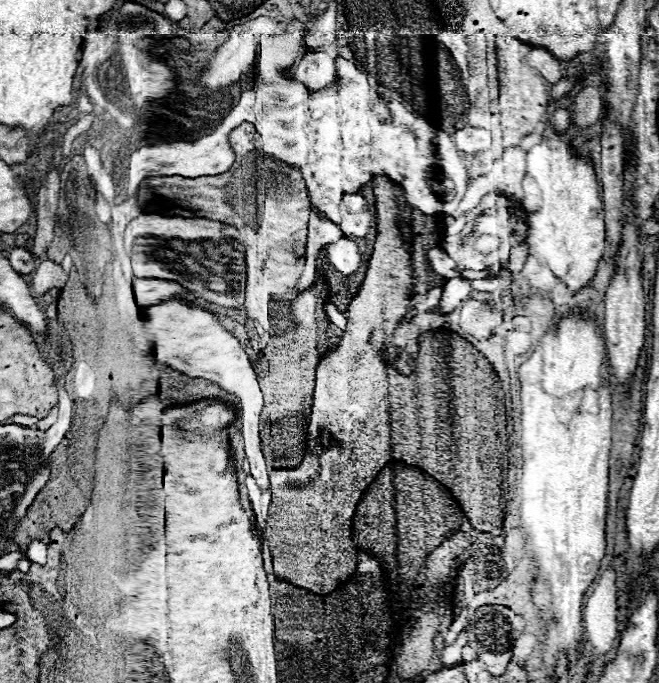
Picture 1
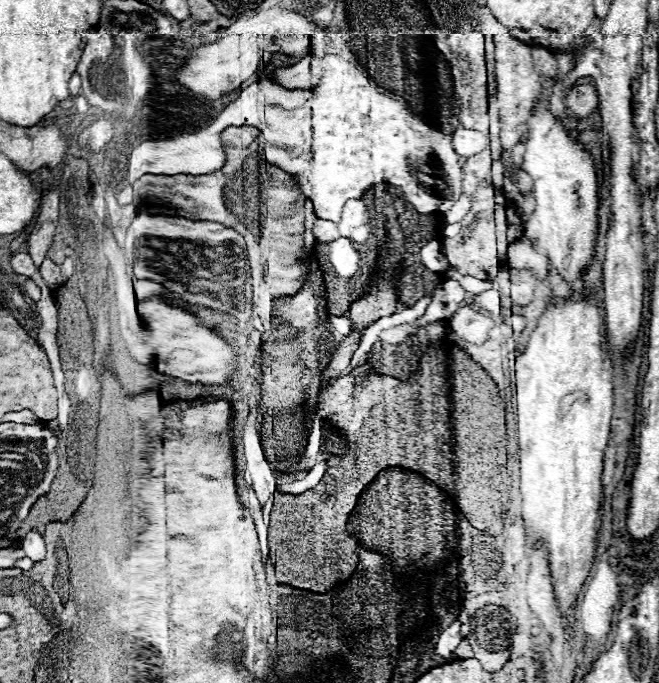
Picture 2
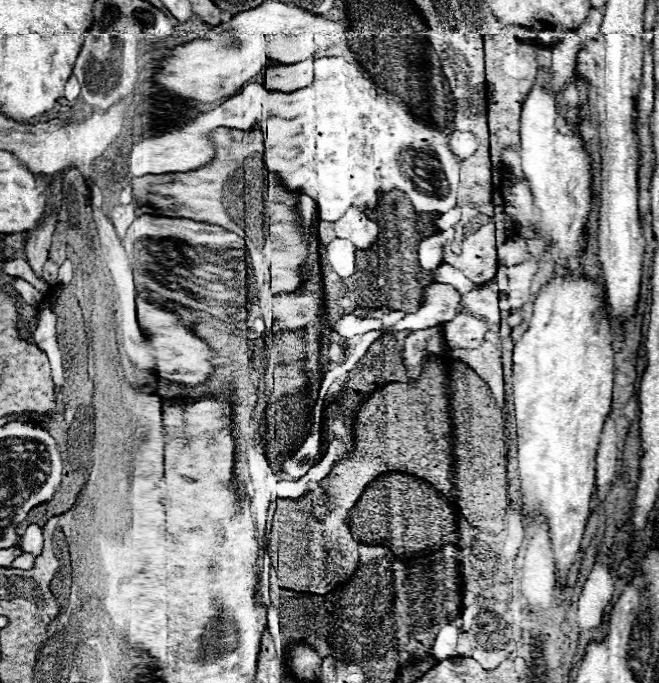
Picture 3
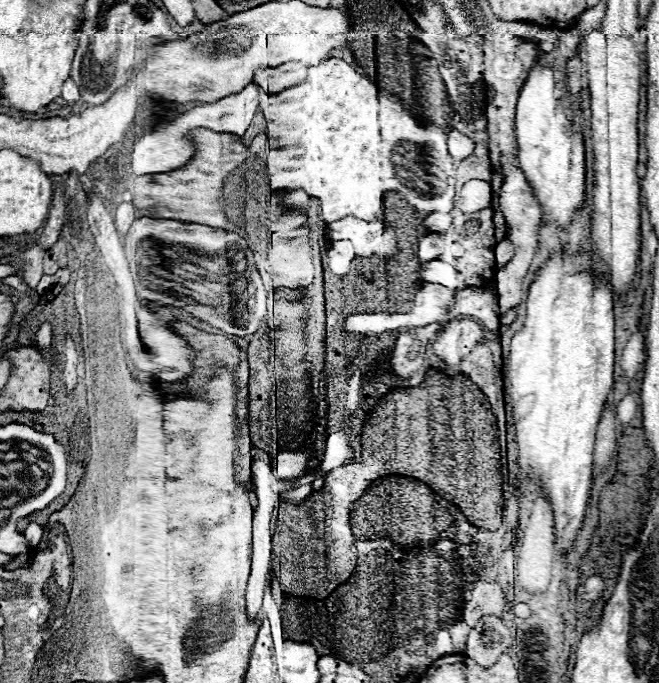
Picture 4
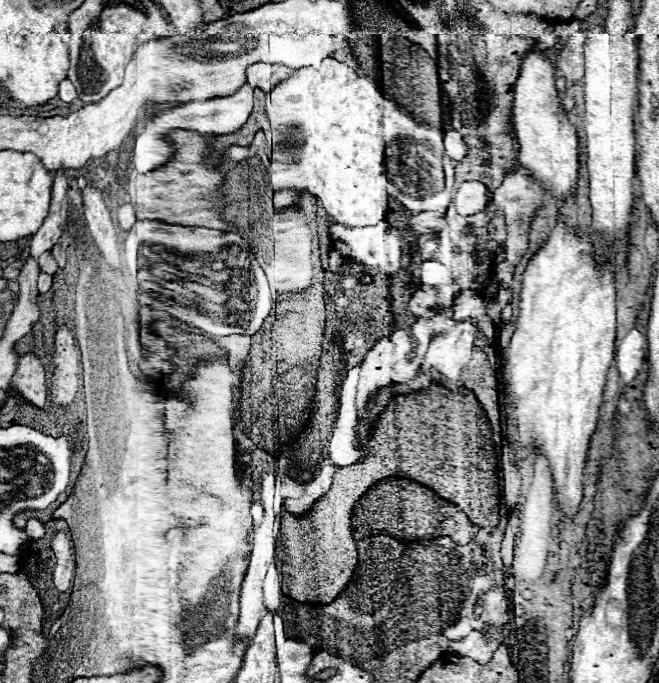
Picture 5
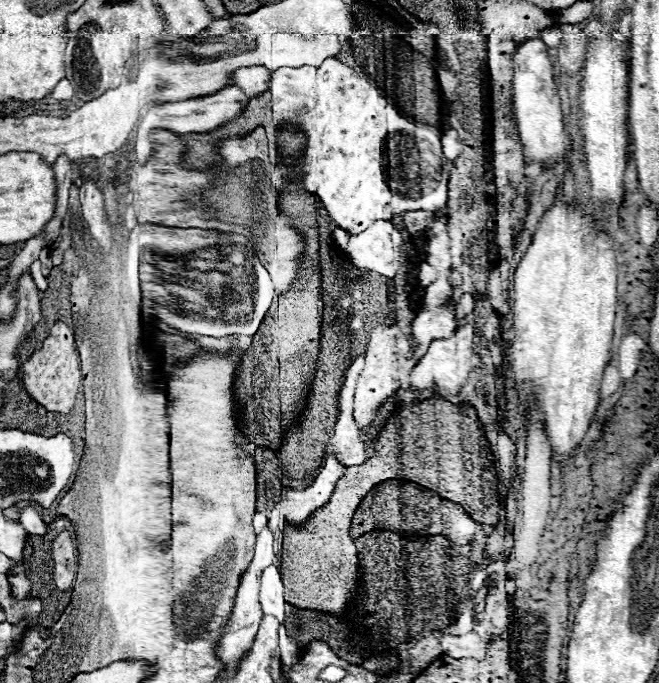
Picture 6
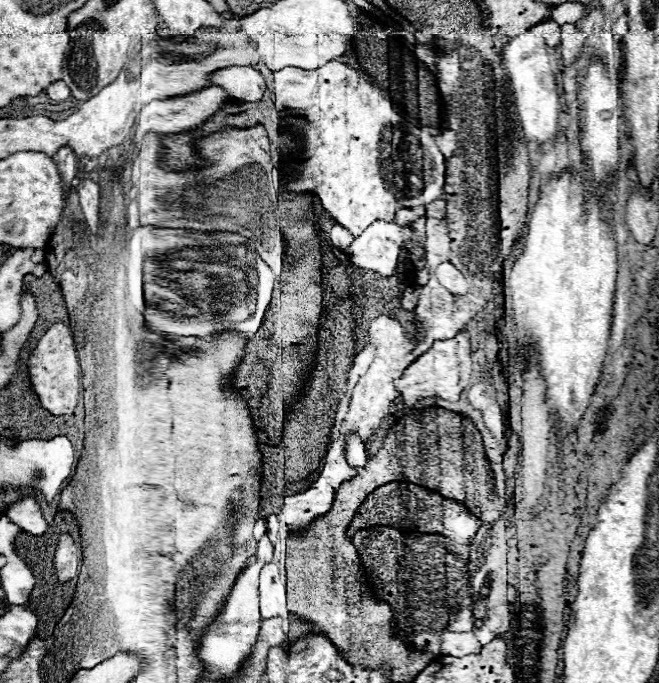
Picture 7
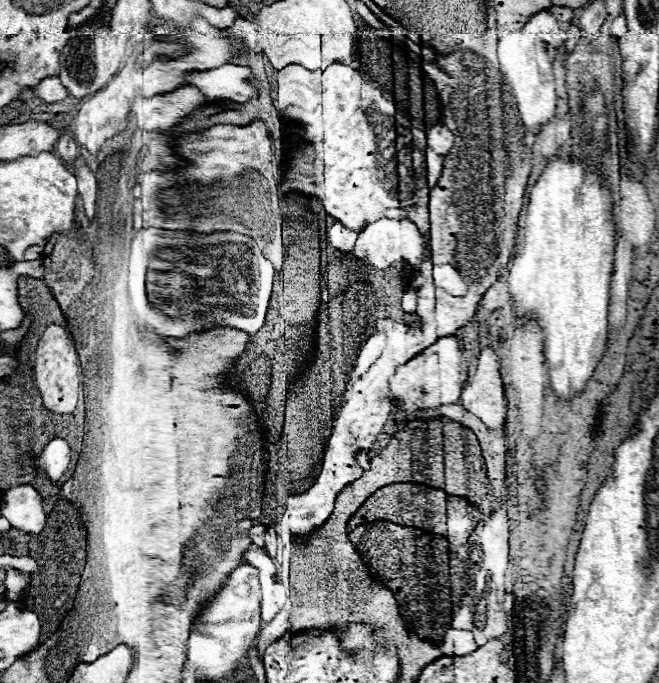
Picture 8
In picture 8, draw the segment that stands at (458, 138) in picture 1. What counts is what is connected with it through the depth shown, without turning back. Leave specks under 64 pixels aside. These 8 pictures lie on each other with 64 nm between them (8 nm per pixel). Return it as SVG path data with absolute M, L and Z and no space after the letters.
M432 124L430 126L430 132L426 132L428 136L428 146L436 152L436 154L448 154L452 144L454 144L454 134L442 126L442 124Z

